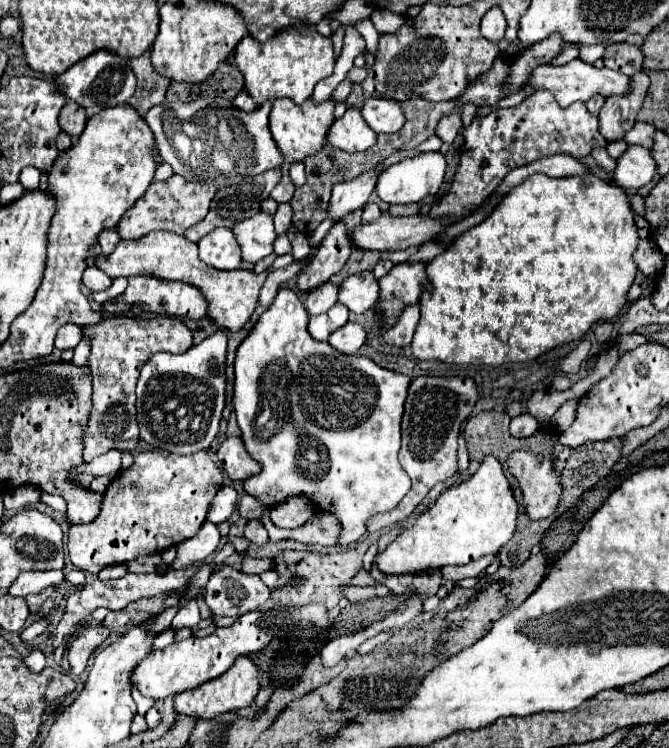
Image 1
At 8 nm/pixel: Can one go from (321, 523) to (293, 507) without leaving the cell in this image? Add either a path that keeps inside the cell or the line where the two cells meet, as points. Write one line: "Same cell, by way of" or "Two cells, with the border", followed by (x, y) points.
Two cells, with the border (269, 514), (272, 522), (278, 528), (294, 529), (305, 524), (317, 513)

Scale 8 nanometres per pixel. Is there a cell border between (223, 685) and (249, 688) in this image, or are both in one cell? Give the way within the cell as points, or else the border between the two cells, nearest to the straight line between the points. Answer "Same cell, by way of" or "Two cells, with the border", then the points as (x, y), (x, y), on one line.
Same cell, by way of (234, 702)

